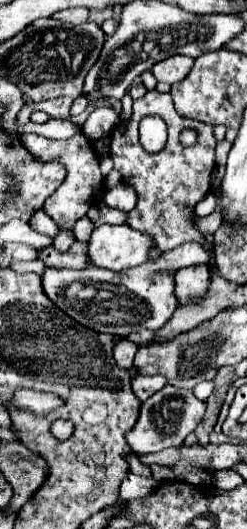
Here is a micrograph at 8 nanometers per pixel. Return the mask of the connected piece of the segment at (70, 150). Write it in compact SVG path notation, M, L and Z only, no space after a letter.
M34 133L24 134L21 143L31 151L31 155L39 161L59 161L63 167L67 167L67 179L61 183L59 189L45 201L43 209L55 219L55 223L73 233L73 223L81 217L85 217L85 211L89 211L89 205L93 202L93 193L97 187L104 185L104 178L98 170L96 158L93 152L92 142L78 133L73 139L53 140L46 137L39 137Z

